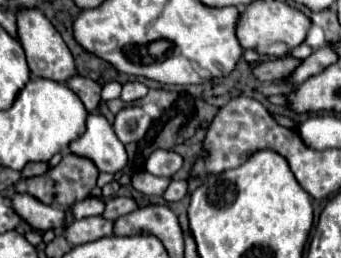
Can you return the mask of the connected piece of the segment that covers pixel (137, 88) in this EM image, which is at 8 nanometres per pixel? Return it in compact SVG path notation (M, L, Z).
M127 82L123 84L123 92L121 92L121 100L123 102L135 102L135 100L141 100L145 94L147 94L147 86L141 84L141 82Z

